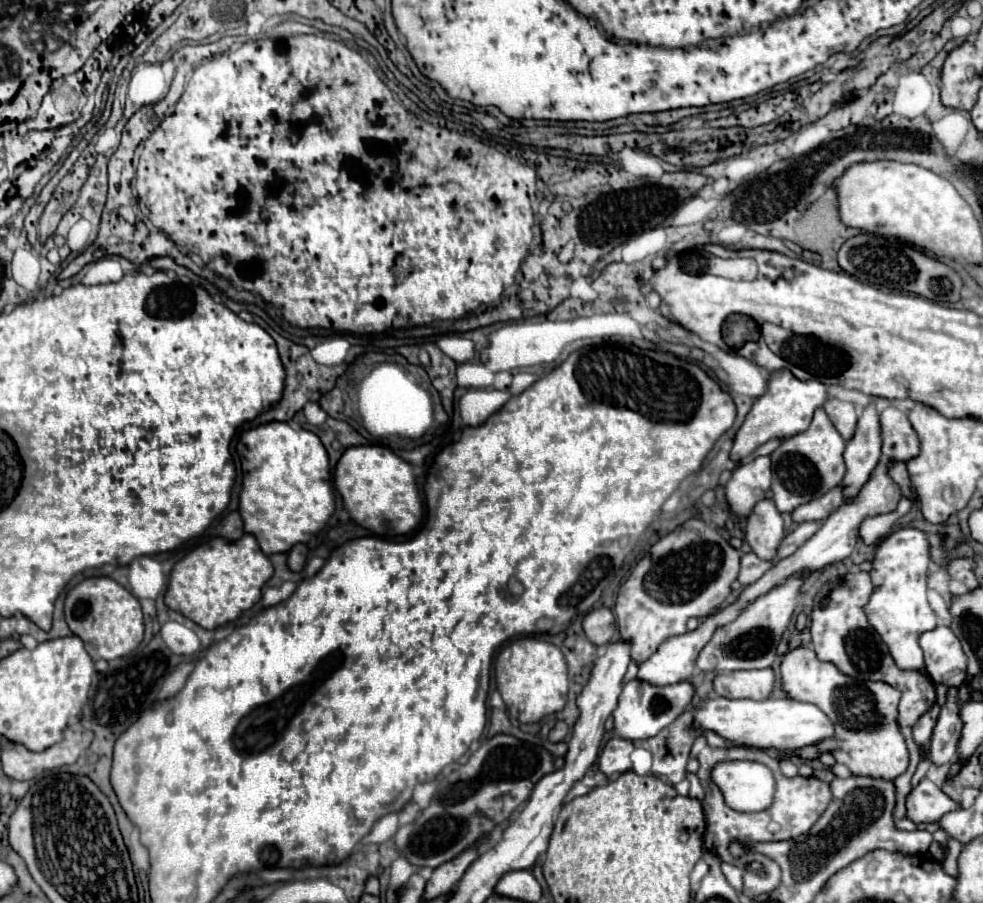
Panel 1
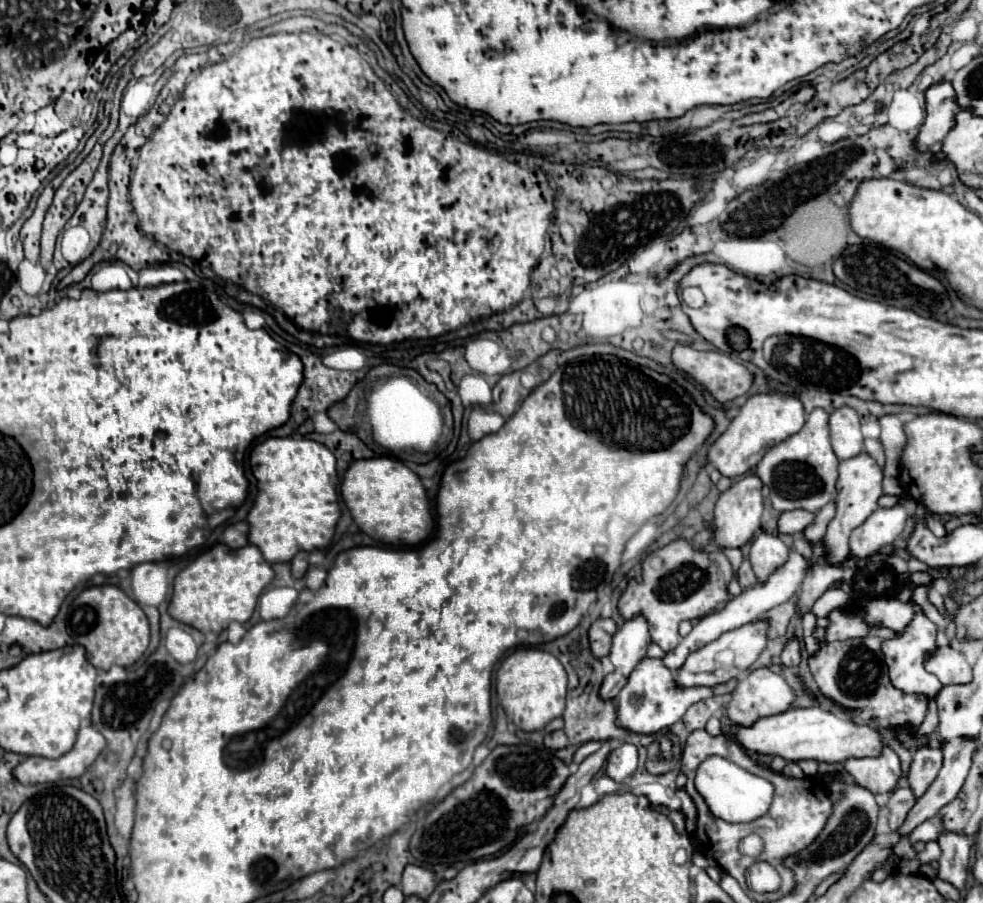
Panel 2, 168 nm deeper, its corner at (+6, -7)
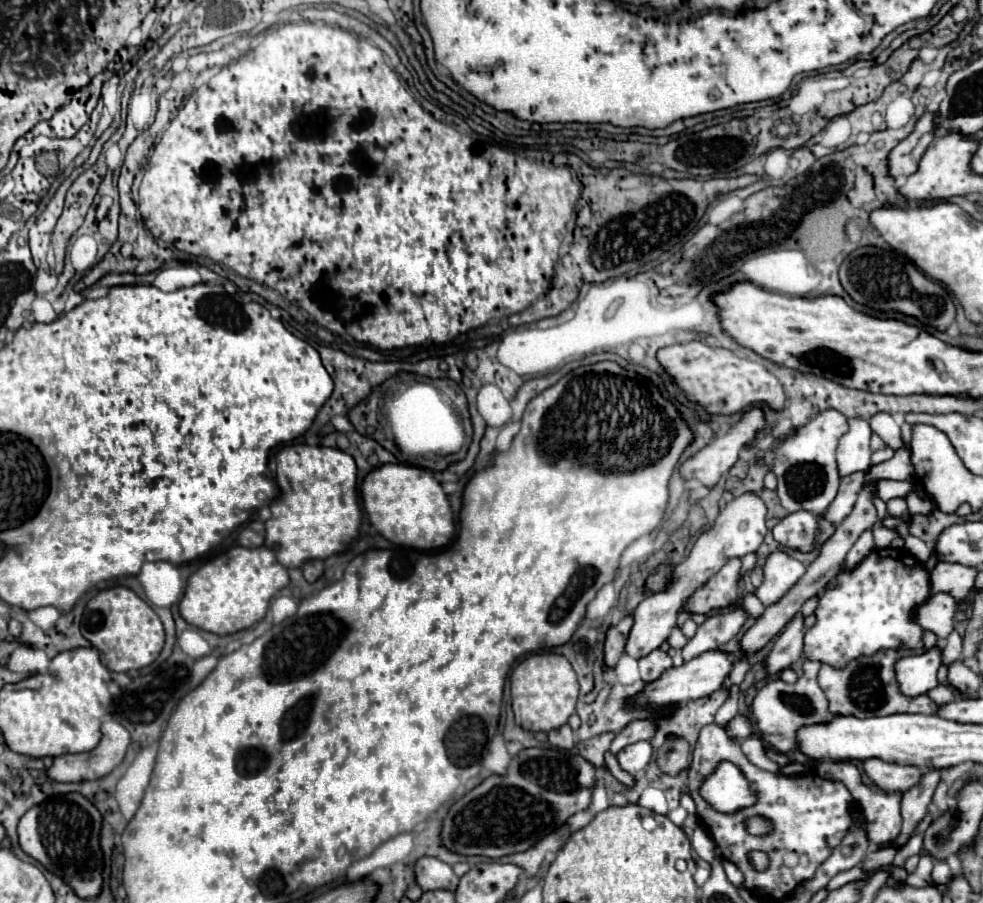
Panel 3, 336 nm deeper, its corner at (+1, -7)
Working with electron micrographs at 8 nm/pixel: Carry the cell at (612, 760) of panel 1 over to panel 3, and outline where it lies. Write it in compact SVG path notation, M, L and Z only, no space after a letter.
M648 740L634 742L634 744L626 746L624 750L620 750L620 754L618 754L620 766L630 774L636 774L638 770L644 770L648 766L650 758L652 758L652 744Z

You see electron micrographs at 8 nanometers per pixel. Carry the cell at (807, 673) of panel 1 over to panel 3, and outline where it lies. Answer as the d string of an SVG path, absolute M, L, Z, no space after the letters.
M880 758L866 760L864 770L884 792L906 792L922 778L922 770L918 766L896 766L892 762L880 762Z

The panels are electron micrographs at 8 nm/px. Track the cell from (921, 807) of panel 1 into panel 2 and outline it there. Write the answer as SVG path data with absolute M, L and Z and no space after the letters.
M901 784L901 786L891 794L887 806L889 806L889 810L891 810L889 824L891 824L893 830L897 830L897 828L905 822L911 806L913 806L915 802L917 802L917 798L915 798L913 790L911 790L907 784Z

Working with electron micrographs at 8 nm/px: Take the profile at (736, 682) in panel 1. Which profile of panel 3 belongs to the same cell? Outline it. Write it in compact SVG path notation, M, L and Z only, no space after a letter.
M806 660L806 672L798 678L796 684L772 680L764 688L758 690L750 710L752 710L752 716L756 720L756 728L762 736L762 740L766 742L766 746L770 746L782 754L788 754L790 750L798 748L796 732L800 730L800 726L820 724L820 722L828 722L828 718L832 718L828 712L828 698L816 682L820 666L822 666L820 662Z

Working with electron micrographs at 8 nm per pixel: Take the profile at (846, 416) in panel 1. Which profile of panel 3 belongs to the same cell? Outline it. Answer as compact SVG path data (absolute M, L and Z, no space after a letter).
M862 418L848 420L850 430L840 438L838 444L838 470L840 476L848 476L858 470L870 468L870 426Z

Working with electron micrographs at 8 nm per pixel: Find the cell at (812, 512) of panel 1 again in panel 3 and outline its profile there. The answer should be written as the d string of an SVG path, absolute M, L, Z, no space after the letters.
M798 510L782 518L774 528L774 540L784 548L796 548L800 552L812 552L816 544L816 532L820 524L816 514L808 514L808 510Z

